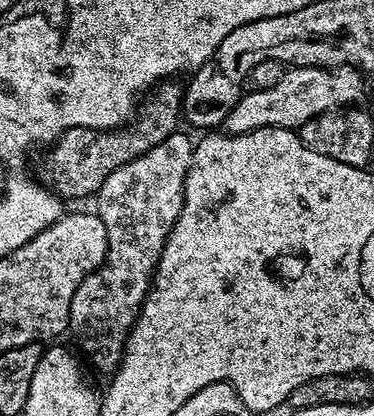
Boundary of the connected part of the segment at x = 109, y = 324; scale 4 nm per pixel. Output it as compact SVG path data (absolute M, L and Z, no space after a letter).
M184 131L172 133L151 151L114 171L95 195L95 212L103 219L103 227L107 231L107 255L104 263L94 273L88 273L83 283L79 283L71 299L68 332L73 333L78 347L87 356L102 361L103 364L109 365L108 367L116 367L121 363L125 341L129 338L138 315L141 314L141 304L149 294L153 272L157 269L157 260L161 258L165 240L181 214L185 198L185 180L194 148L194 142L189 142L189 137Z

